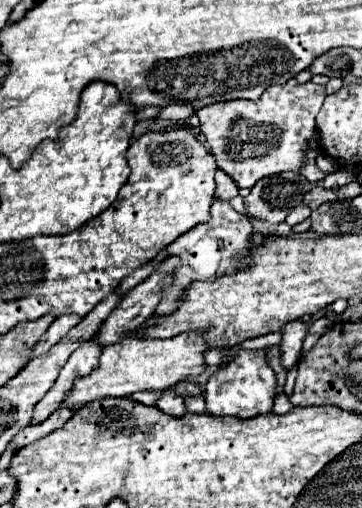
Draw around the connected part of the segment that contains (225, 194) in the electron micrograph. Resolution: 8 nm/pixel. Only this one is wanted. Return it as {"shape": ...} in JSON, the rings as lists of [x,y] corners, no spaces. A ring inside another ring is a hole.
{"shape":[[[217,170],[217,174],[215,174],[215,182],[217,182],[215,198],[219,198],[219,200],[231,200],[231,198],[235,198],[235,196],[239,194],[237,184],[235,184],[225,172]]]}

